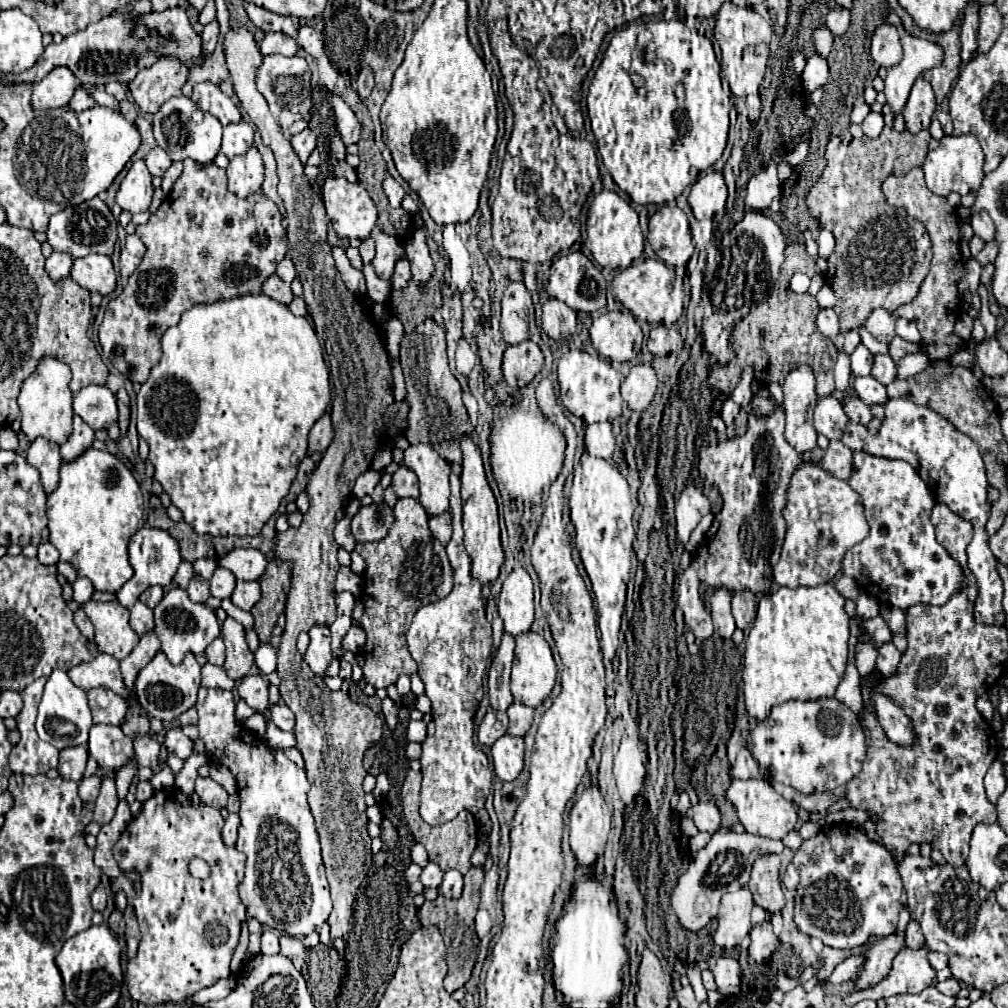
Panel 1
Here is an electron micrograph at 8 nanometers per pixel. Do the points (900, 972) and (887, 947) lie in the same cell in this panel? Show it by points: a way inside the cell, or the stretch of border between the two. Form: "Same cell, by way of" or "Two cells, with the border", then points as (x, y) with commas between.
Two cells, with the border (856, 989), (867, 990), (873, 988), (882, 978), (885, 978), (890, 971), (892, 960), (894, 960), (896, 954), (905, 945)

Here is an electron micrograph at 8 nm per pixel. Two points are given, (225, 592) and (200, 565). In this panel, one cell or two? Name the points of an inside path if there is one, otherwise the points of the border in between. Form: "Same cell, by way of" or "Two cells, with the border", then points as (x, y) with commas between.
Two cells, with the border (209, 581), (209, 579), (213, 576), (213, 573), (216, 571), (216, 568), (219, 565)

